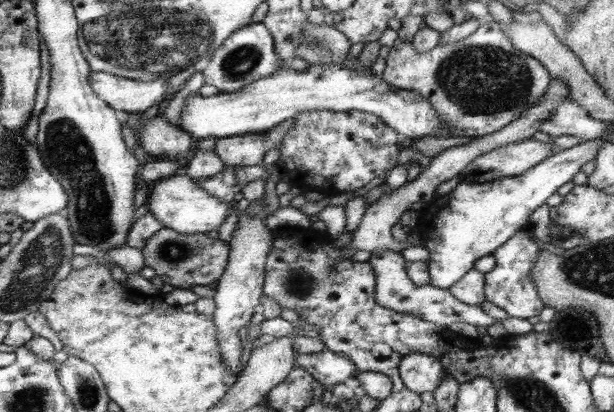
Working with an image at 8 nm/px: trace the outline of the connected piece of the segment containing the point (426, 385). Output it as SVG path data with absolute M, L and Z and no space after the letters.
M412 353L404 357L400 364L401 380L418 395L433 393L445 373L440 361L422 353Z

